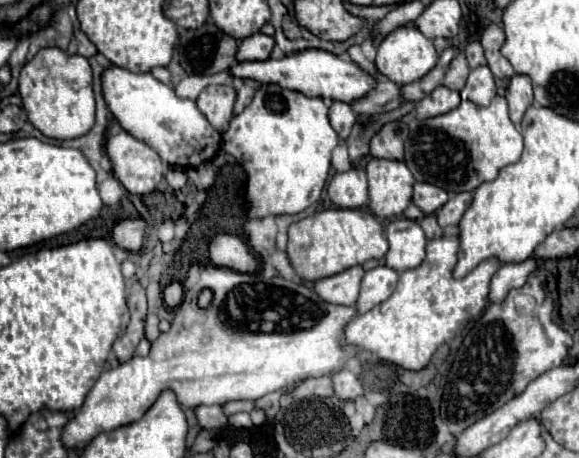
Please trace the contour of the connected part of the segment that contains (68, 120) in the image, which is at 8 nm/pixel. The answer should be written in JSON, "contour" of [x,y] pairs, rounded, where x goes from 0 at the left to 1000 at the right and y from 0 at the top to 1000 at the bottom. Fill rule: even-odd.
{"contour":[[[69,107],[66,120],[38,146],[31,186],[48,264],[79,299],[100,308],[131,303],[159,282],[166,225],[159,199],[159,151],[149,124],[117,120],[107,107]]]}

